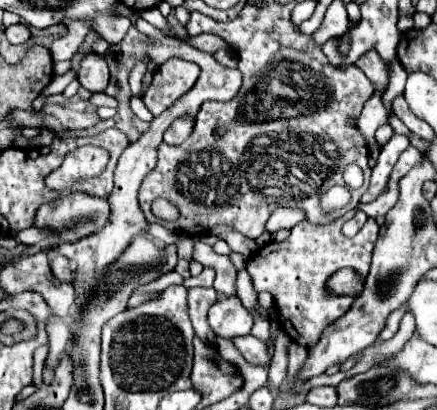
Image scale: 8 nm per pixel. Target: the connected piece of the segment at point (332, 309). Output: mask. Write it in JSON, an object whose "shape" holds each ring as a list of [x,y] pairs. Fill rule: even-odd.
{"shape":[[[357,209],[349,210],[341,219],[325,227],[301,221],[291,229],[291,235],[285,241],[267,243],[247,263],[247,273],[253,279],[255,291],[269,291],[273,295],[283,331],[303,347],[313,347],[319,341],[323,329],[339,319],[343,313],[347,313],[355,299],[351,295],[329,295],[325,281],[343,267],[355,269],[361,279],[367,277],[371,253],[379,235],[379,225],[375,221],[367,221],[355,237],[345,237],[341,233],[341,227],[356,211]]]}

